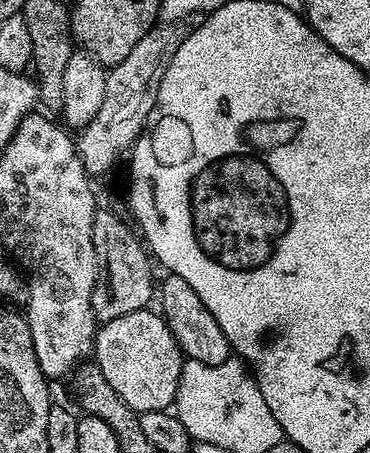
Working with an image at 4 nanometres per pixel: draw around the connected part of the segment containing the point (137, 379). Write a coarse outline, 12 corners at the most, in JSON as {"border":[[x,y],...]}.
{"border":[[152,309],[100,323],[94,362],[134,412],[175,404],[186,362]]}

